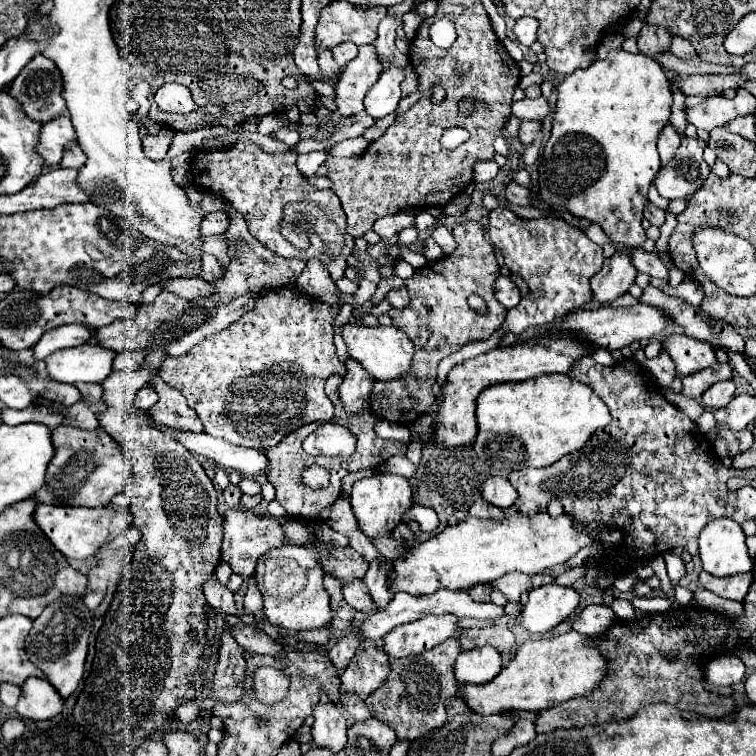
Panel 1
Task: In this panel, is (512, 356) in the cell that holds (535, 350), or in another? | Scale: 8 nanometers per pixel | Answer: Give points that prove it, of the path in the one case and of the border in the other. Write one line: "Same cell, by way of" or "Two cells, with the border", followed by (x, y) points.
Same cell, by way of (524, 359)

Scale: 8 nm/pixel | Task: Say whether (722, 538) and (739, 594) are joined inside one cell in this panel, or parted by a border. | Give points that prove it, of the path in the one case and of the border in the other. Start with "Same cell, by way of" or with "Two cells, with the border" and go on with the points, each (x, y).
Two cells, with the border (703, 570), (706, 571), (706, 573), (714, 574), (716, 577), (731, 577), (739, 575), (740, 573), (751, 572)

